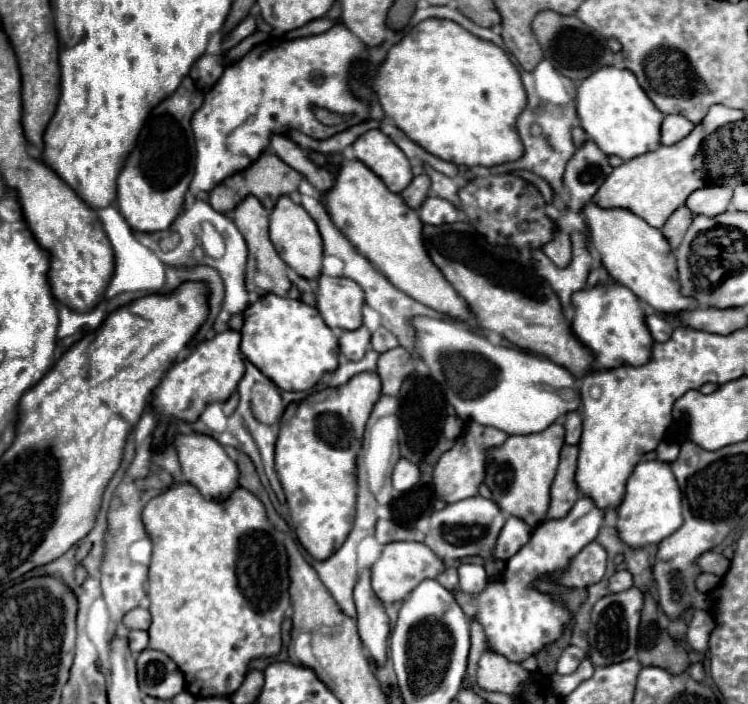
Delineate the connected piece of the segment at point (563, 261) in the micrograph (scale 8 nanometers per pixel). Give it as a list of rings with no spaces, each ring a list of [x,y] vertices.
[[[556,231],[554,233],[554,239],[542,247],[542,251],[552,259],[552,263],[556,267],[566,267],[572,259],[572,243],[570,243],[570,237],[564,233],[564,231]]]

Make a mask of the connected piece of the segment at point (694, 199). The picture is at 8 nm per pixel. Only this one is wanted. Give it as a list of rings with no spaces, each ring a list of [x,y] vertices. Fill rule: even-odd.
[[[702,187],[698,191],[694,191],[688,199],[686,199],[686,207],[692,211],[692,215],[708,215],[708,217],[716,217],[724,211],[728,211],[732,199],[732,187]]]

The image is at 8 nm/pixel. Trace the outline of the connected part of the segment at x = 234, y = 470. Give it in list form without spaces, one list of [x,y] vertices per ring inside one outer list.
[[[192,433],[192,435],[176,435],[174,447],[178,451],[178,461],[182,467],[182,475],[188,483],[192,483],[206,499],[228,497],[238,487],[238,467],[228,457],[226,449],[210,435]]]

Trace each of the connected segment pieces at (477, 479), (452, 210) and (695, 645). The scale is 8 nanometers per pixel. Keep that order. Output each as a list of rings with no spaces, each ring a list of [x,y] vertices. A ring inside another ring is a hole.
[[[470,423],[464,429],[464,433],[458,437],[456,445],[440,457],[440,461],[438,461],[436,469],[434,469],[436,495],[440,499],[444,499],[446,503],[454,503],[454,501],[478,495],[478,485],[484,481],[484,449],[502,445],[506,441],[506,437],[508,435],[504,431],[500,431],[500,429]]]
[[[428,197],[418,209],[420,221],[428,225],[444,225],[458,221],[458,209],[440,197]]]
[[[696,609],[694,615],[692,615],[692,621],[688,625],[688,633],[686,633],[686,641],[688,641],[690,649],[694,649],[698,653],[706,653],[712,627],[714,627],[712,615],[708,611]]]

